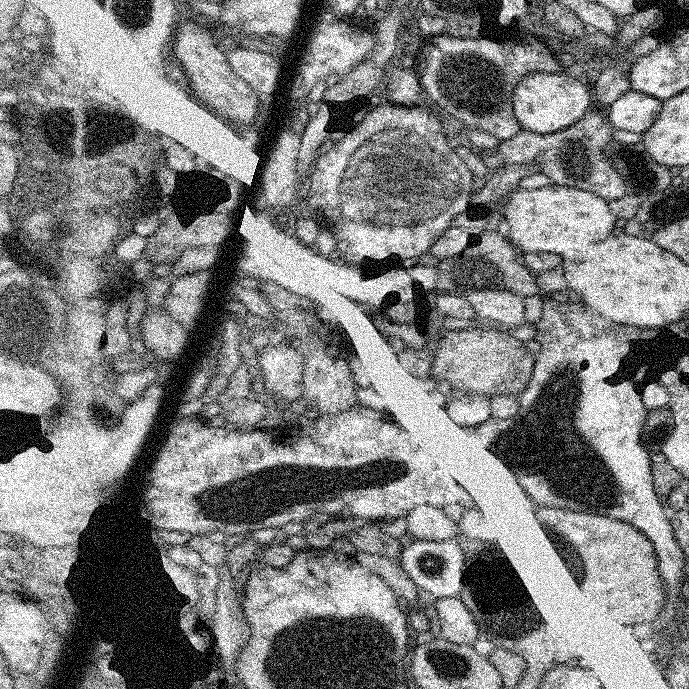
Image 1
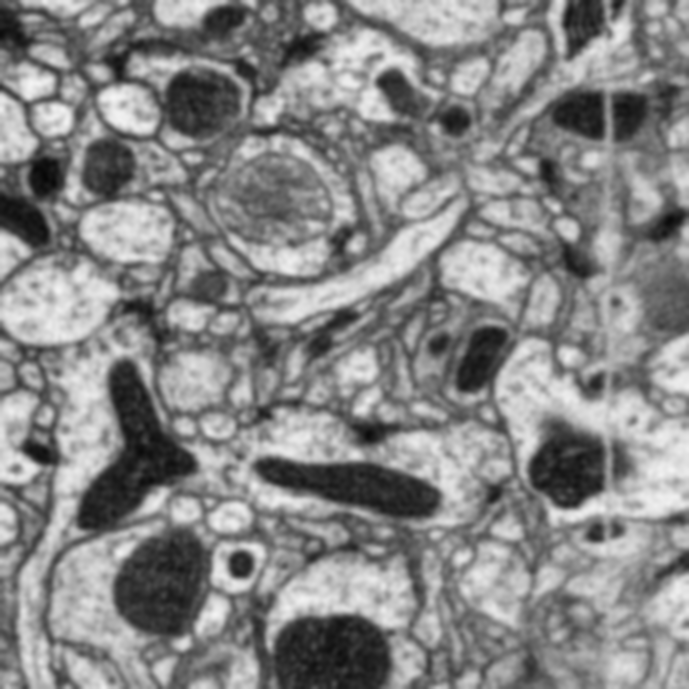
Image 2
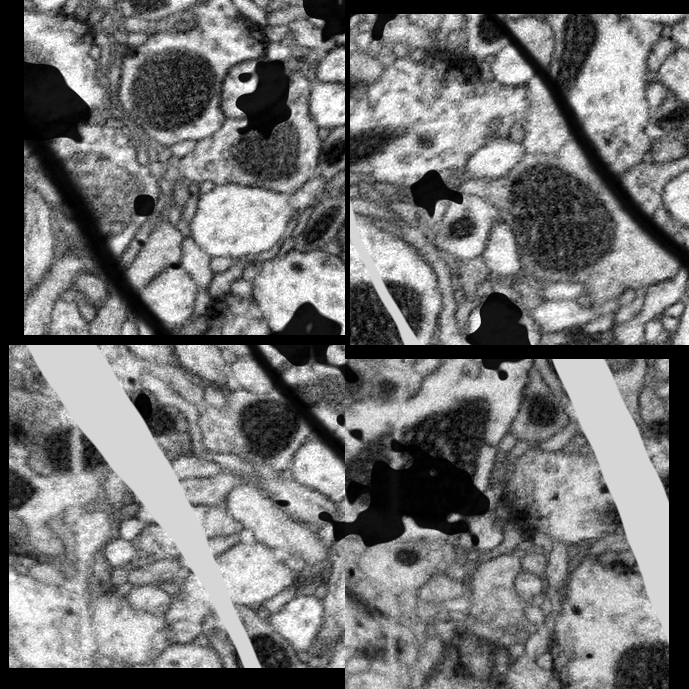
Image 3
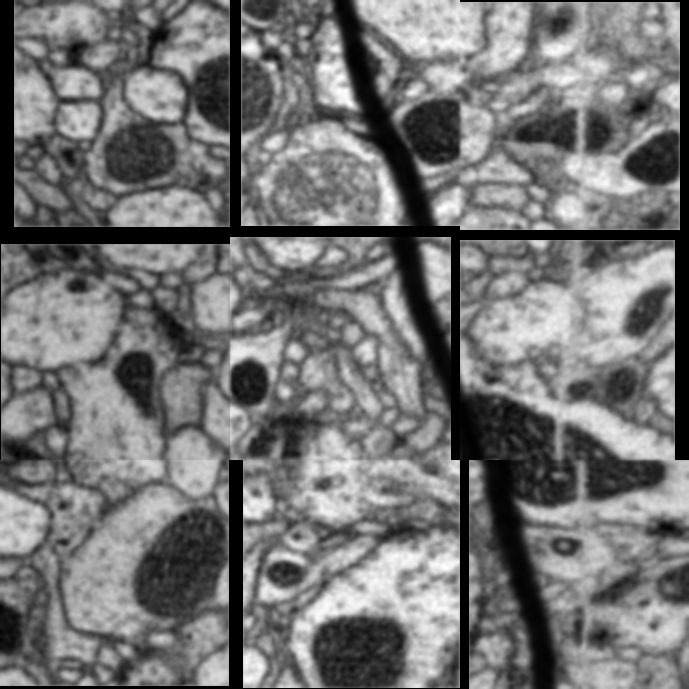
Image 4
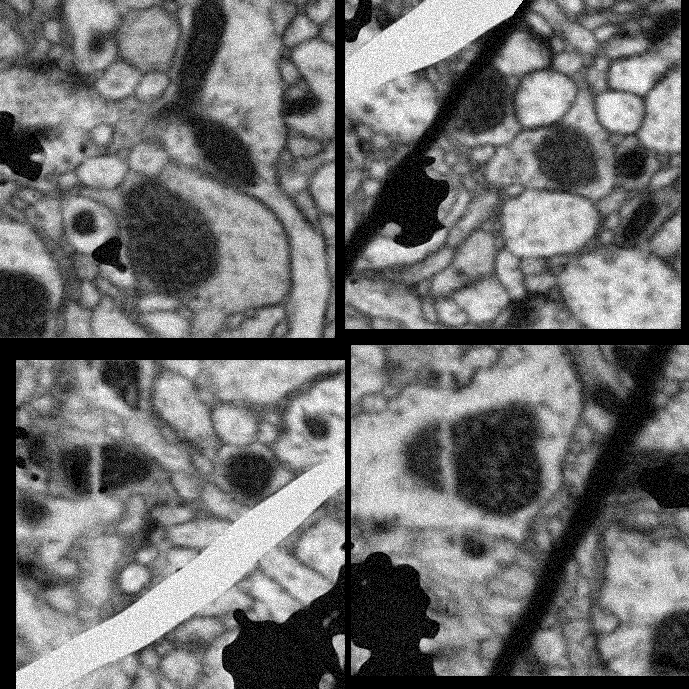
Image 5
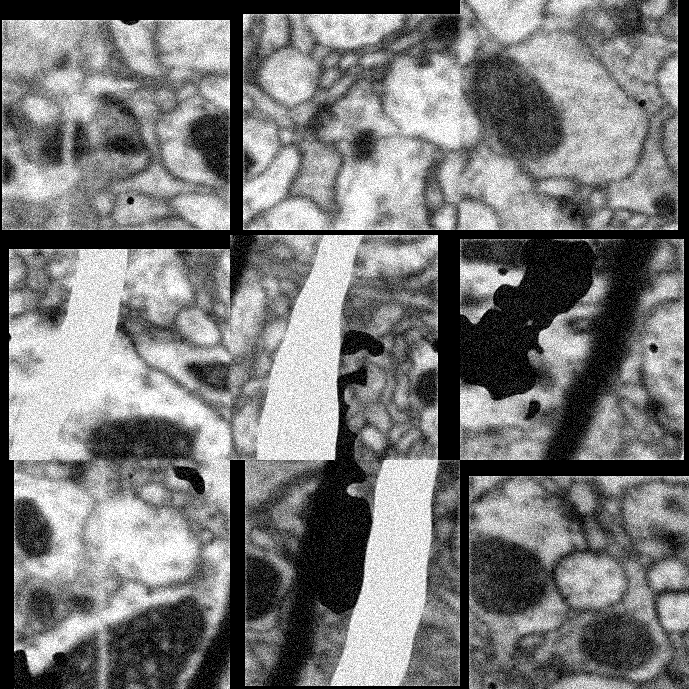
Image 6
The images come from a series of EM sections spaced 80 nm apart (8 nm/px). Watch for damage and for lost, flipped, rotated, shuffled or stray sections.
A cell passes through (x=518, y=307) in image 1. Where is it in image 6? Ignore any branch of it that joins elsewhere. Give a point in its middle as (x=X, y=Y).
(x=292, y=77)

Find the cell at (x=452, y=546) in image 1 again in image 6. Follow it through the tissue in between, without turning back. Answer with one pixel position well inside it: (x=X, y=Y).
(x=220, y=377)

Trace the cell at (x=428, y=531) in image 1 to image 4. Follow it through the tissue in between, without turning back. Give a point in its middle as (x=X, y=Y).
(x=251, y=501)

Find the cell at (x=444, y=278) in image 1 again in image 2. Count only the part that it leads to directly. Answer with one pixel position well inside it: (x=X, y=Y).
(x=194, y=276)

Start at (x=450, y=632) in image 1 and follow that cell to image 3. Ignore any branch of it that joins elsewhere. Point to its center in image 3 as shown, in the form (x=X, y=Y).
(x=502, y=255)

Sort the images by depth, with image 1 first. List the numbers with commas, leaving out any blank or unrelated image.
1, 2, 5, 3, 4, 6

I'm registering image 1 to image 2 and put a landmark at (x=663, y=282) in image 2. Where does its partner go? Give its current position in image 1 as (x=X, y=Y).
(x=21, y=307)

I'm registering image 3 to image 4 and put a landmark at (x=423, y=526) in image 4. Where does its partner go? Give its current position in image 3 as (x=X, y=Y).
(x=609, y=555)

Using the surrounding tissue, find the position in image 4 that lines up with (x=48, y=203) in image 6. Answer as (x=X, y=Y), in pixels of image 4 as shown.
(x=597, y=194)

